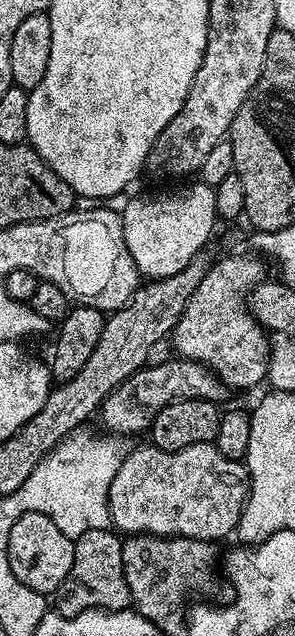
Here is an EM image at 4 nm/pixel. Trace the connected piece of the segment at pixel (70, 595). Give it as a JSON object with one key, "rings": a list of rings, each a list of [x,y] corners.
{"rings":[[[112,528],[87,531],[76,538],[73,546],[73,562],[71,571],[63,583],[59,583],[55,594],[56,612],[63,617],[74,617],[89,609],[116,611],[129,609],[129,588],[127,575],[123,575],[122,538]]]}

